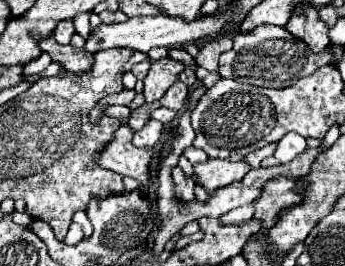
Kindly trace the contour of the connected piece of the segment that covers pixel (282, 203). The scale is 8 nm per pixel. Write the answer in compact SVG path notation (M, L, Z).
M286 177L268 181L268 185L262 189L262 195L254 201L254 207L256 207L254 219L260 219L264 229L270 229L272 225L276 225L276 219L284 209L290 209L302 203L298 185L300 185L298 179L286 179Z

